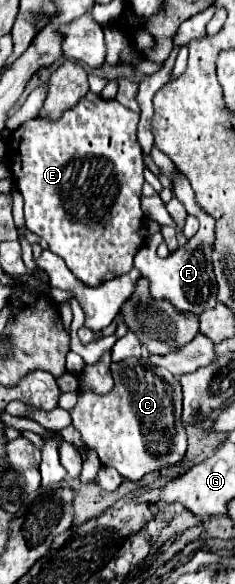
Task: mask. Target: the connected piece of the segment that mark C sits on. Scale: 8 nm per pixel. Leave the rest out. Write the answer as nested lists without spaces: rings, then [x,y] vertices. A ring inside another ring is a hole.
[[[136,358],[112,364],[112,374],[112,392],[78,392],[78,404],[70,414],[82,444],[94,450],[104,466],[116,468],[128,480],[140,480],[144,474],[180,462],[186,454],[186,430],[180,420],[180,382],[166,368],[156,368]],[[148,444],[156,444],[156,454],[150,452]]]

